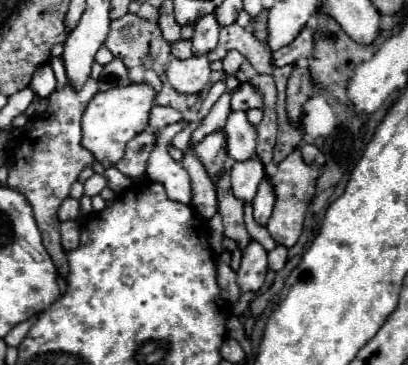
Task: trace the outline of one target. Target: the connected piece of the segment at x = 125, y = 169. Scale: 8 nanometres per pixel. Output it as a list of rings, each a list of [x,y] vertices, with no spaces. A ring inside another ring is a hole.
[[[141,132],[139,136],[135,136],[135,140],[129,140],[125,148],[125,156],[123,160],[119,160],[119,164],[115,164],[115,168],[129,178],[143,176],[145,164],[153,146],[155,146],[155,134]]]

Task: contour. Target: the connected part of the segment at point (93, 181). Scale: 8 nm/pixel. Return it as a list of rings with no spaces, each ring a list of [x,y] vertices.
[[[93,174],[93,176],[85,182],[85,196],[95,196],[95,194],[99,194],[105,186],[107,186],[107,180],[105,180],[101,174]]]

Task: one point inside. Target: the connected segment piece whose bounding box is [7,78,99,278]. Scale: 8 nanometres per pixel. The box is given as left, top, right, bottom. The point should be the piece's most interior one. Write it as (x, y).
(44, 169)

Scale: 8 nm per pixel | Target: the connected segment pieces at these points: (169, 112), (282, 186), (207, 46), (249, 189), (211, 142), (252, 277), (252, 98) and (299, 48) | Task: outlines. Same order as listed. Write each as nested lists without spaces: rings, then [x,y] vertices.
[[[153,106],[151,110],[151,118],[149,118],[149,126],[155,130],[161,130],[173,122],[181,120],[181,112],[173,110],[169,106]]]
[[[295,150],[291,152],[281,164],[277,164],[275,172],[271,174],[271,182],[275,188],[275,208],[271,214],[271,220],[267,222],[267,230],[269,236],[275,240],[275,244],[286,246],[290,248],[297,242],[301,228],[303,228],[303,218],[305,218],[305,210],[315,194],[315,182],[319,176],[319,168],[315,164],[307,166],[301,160],[301,152]]]
[[[207,14],[203,16],[197,24],[195,24],[195,34],[193,34],[193,54],[195,56],[205,56],[209,54],[217,42],[219,42],[219,22],[215,20],[215,14]]]
[[[255,158],[247,162],[235,162],[229,176],[231,176],[233,194],[243,202],[251,202],[255,198],[259,182],[265,176],[265,170],[263,170],[263,164]]]
[[[223,130],[207,134],[199,144],[195,144],[195,156],[203,164],[205,172],[213,182],[219,180],[227,160],[227,136]]]
[[[251,242],[241,258],[241,268],[237,272],[237,284],[241,292],[257,292],[267,274],[267,252],[259,242]]]
[[[241,84],[241,88],[231,96],[231,110],[251,110],[251,108],[263,108],[261,96],[255,92],[251,84]]]
[[[305,28],[289,46],[273,52],[271,66],[289,66],[295,62],[305,62],[313,50],[313,34]]]

